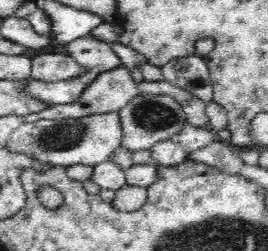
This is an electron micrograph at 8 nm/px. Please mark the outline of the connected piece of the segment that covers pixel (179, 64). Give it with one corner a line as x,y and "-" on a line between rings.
196,54
176,57
161,67
163,80
189,91
208,103
213,99
213,83
204,57

